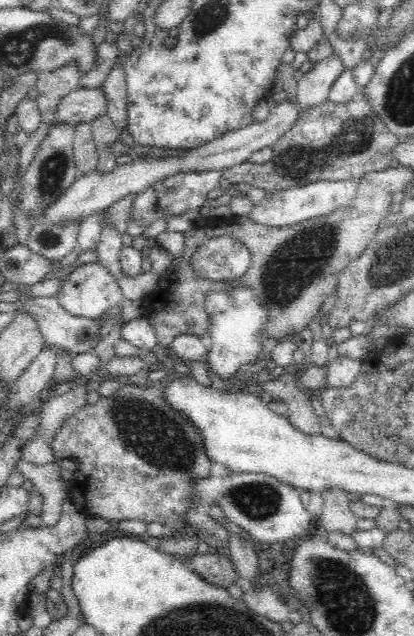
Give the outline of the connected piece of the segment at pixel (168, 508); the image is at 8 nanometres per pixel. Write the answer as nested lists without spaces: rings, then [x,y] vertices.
[[[122,384],[113,397],[100,398],[95,405],[82,406],[76,415],[70,413],[70,419],[52,441],[52,452],[58,458],[71,458],[78,463],[69,498],[84,515],[114,522],[159,522],[164,524],[169,533],[180,531],[187,525],[182,514],[193,507],[191,480],[206,478],[211,468],[196,428],[184,416],[180,416],[180,412],[170,408],[170,404],[162,396],[161,388],[157,393],[152,393],[150,385],[136,387]]]

